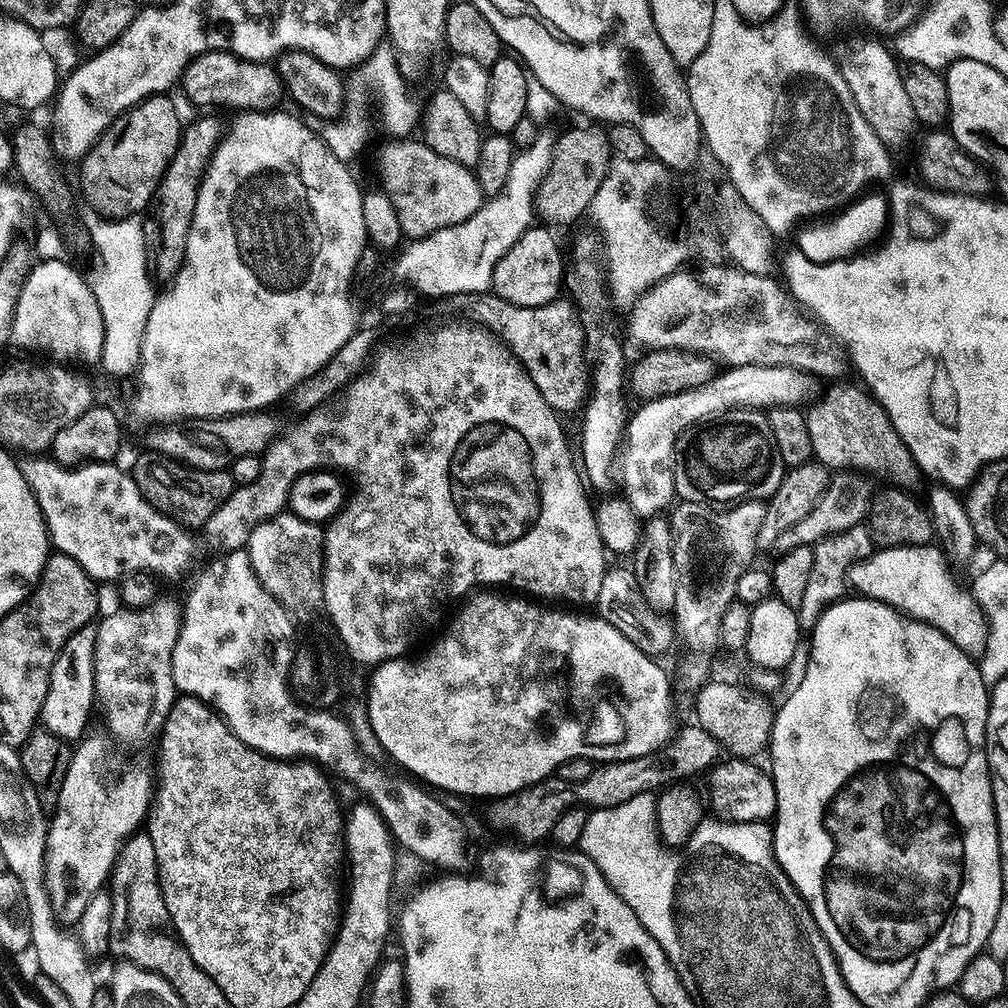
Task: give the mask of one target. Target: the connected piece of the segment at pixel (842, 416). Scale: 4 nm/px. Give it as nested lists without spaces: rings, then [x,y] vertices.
[[[836,382],[825,394],[824,398],[814,407],[809,407],[806,417],[809,426],[807,443],[812,443],[812,452],[817,461],[829,470],[847,470],[853,474],[863,474],[865,477],[877,476],[885,480],[885,485],[896,490],[912,490],[919,480],[922,480],[920,467],[914,462],[910,450],[898,438],[898,430],[890,422],[886,410],[863,387],[854,388],[849,382]]]

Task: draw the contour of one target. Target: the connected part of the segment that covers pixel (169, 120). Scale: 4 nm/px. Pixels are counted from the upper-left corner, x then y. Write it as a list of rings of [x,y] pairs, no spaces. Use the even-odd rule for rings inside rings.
[[[167,95],[149,96],[141,104],[135,104],[112,123],[100,135],[95,146],[79,161],[80,188],[92,208],[101,217],[109,220],[123,220],[140,214],[144,207],[153,203],[160,180],[166,174],[170,162],[180,145],[182,123],[174,105]]]

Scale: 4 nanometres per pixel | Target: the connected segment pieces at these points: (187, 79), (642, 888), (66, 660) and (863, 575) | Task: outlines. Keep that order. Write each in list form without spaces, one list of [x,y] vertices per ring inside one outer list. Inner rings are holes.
[[[204,52],[188,64],[182,77],[182,89],[192,104],[213,104],[216,108],[236,108],[240,112],[267,112],[281,107],[285,87],[271,63],[243,60],[232,52]]]
[[[653,793],[638,794],[630,798],[630,802],[622,802],[622,806],[613,808],[597,808],[589,811],[588,821],[584,824],[584,829],[580,832],[579,851],[590,857],[594,866],[606,878],[609,886],[638,914],[642,926],[647,932],[654,936],[656,940],[663,941],[666,934],[672,935],[676,929],[676,920],[670,918],[668,899],[672,899],[673,883],[672,872],[668,872],[668,855],[661,851],[662,840],[657,835],[656,825],[656,801],[657,797]],[[658,920],[664,923],[665,932],[658,930]]]
[[[96,624],[82,626],[62,646],[54,666],[50,670],[50,686],[46,690],[46,702],[42,702],[39,723],[43,731],[60,740],[75,742],[88,728],[88,719],[96,704],[94,686],[94,646],[96,645]]]
[[[931,543],[927,544],[907,544],[901,548],[880,548],[873,551],[872,555],[866,560],[861,560],[850,573],[851,585],[855,591],[862,596],[869,596],[877,604],[889,604],[894,606],[897,612],[904,613],[905,616],[920,620],[923,624],[928,624],[932,628],[937,628],[954,646],[958,646],[971,656],[981,655],[986,649],[988,638],[988,622],[973,597],[971,591],[960,585],[952,577],[952,572],[948,569],[950,560],[939,547],[932,548]]]

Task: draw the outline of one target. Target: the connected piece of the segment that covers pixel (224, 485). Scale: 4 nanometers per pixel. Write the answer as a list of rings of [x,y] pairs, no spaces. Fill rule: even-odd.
[[[151,450],[145,453],[145,456],[137,458],[136,465],[130,468],[130,474],[136,480],[138,490],[146,498],[146,502],[150,502],[150,506],[154,506],[163,516],[175,520],[181,528],[203,529],[210,514],[214,514],[214,510],[218,510],[218,506],[222,506],[222,502],[230,498],[234,487],[231,471],[207,472],[187,466],[173,466],[166,456]]]

